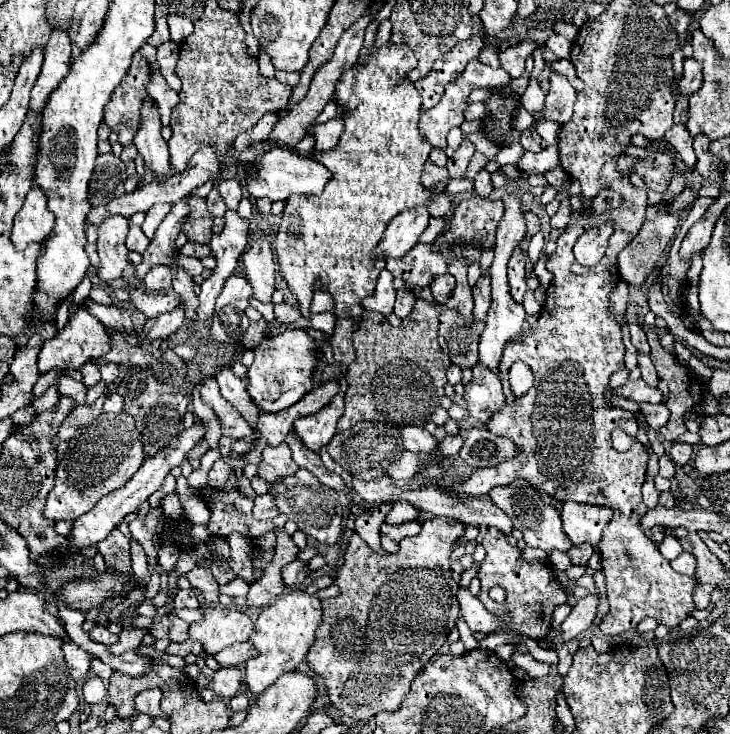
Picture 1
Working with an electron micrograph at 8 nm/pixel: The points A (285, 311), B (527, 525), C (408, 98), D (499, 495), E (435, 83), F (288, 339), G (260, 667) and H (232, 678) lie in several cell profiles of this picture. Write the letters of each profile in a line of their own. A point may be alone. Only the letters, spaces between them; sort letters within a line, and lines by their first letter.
A
B D
C
E
F
G
H

